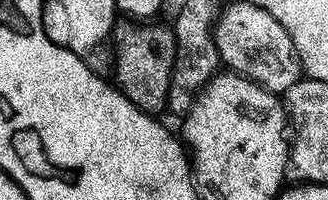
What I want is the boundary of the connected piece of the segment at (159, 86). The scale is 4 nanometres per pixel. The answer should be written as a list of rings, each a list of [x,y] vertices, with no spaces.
[[[134,24],[122,38],[118,46],[118,67],[114,74],[118,77],[117,89],[136,108],[146,114],[161,115],[167,109],[171,74],[174,58],[177,56],[177,40],[173,29],[154,24]]]

